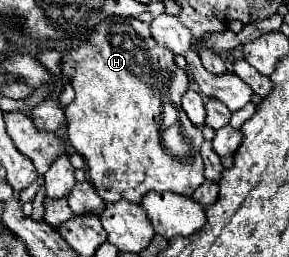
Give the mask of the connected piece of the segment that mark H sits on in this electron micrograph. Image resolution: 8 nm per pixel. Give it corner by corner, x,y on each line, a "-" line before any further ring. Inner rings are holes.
108,17
84,45
62,57
60,69
70,75
76,91
76,99
64,109
68,139
76,153
86,159
90,181
106,203
126,199
140,205
142,197
150,191
170,191
192,197
204,183
204,163
200,157
204,137
182,113
180,97
188,91
188,75
174,65
174,57
176,55
170,49
162,49
150,41
148,23
132,17
-
172,125
176,127
178,137
172,137

